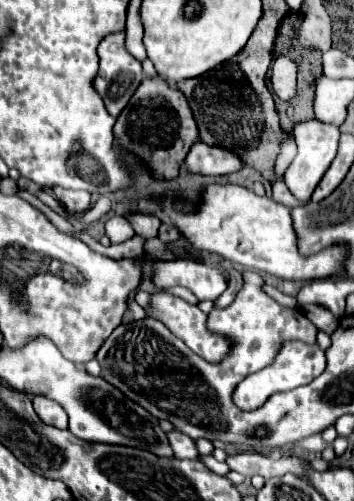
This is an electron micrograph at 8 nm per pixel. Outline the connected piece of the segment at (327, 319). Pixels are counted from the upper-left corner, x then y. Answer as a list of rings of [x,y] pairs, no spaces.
[[[306,305],[304,307],[304,313],[306,317],[324,333],[332,335],[332,331],[336,331],[338,327],[338,319],[332,315],[332,311],[328,311],[326,307],[320,307],[320,305]]]

